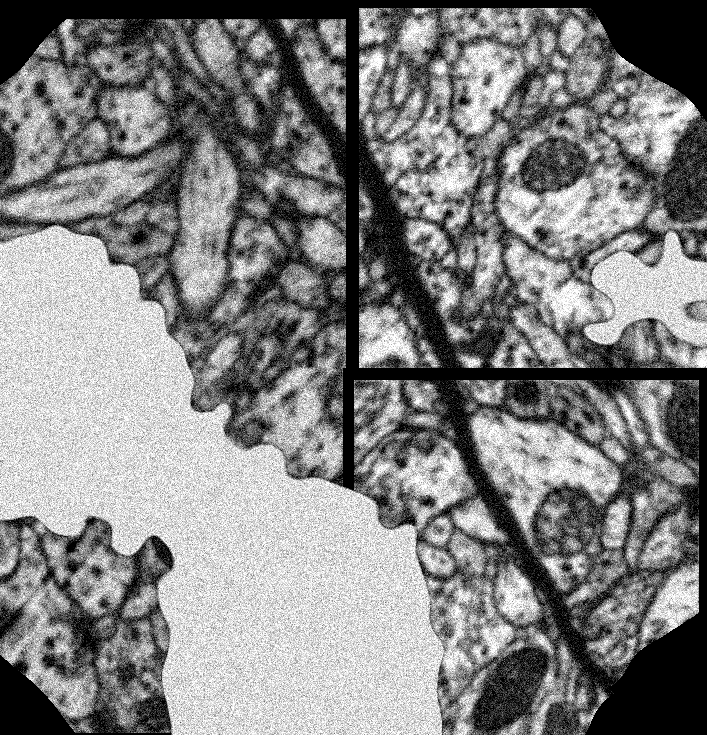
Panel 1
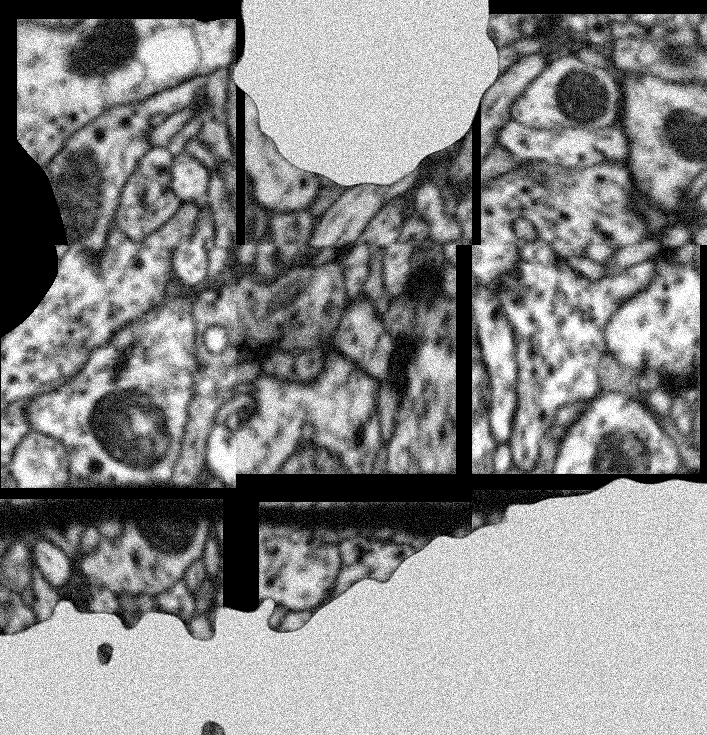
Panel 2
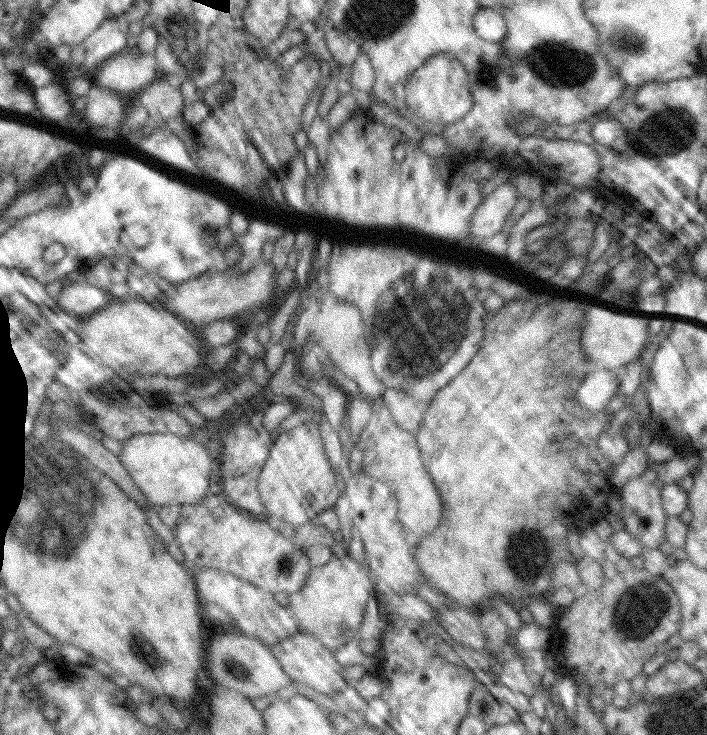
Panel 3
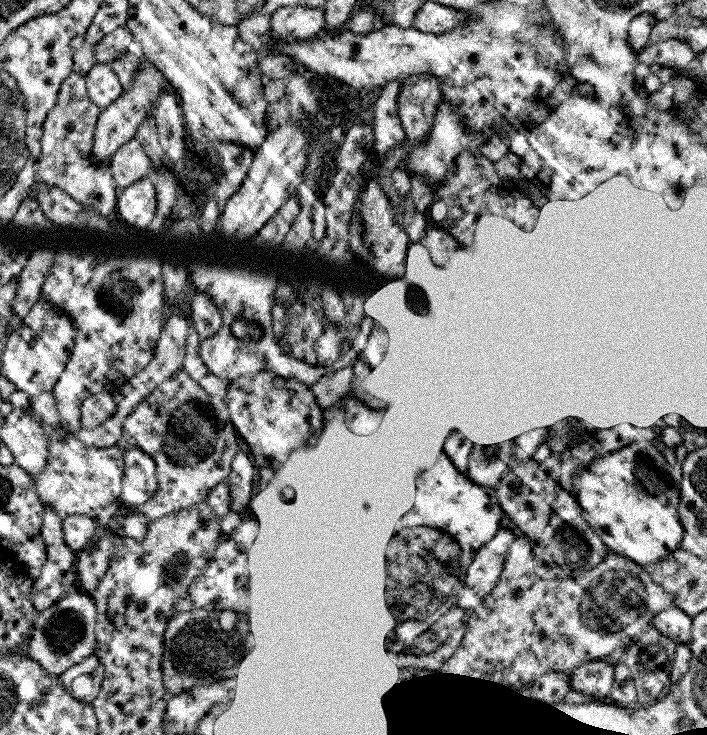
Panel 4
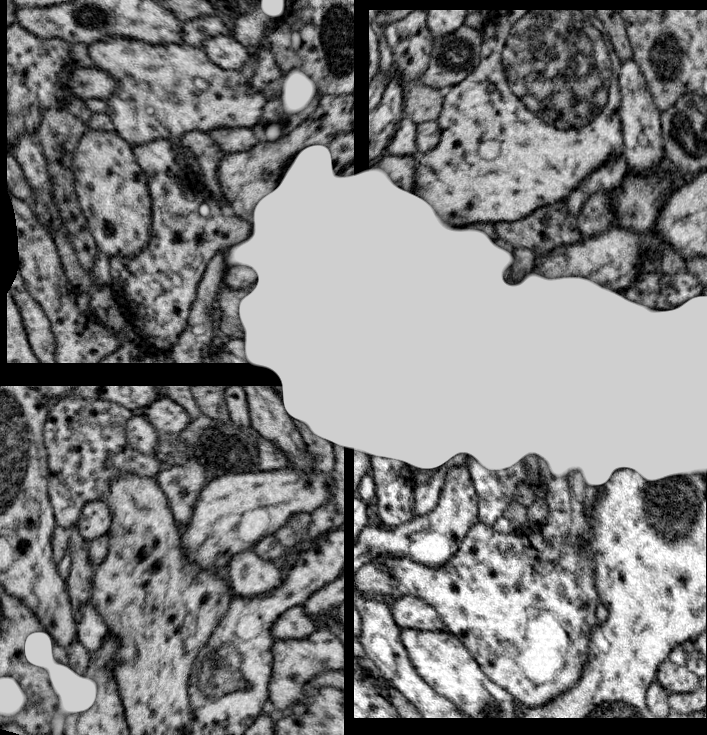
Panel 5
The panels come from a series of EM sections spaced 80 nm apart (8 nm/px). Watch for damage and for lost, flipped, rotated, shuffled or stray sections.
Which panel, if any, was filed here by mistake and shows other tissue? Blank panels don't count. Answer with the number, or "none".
3

